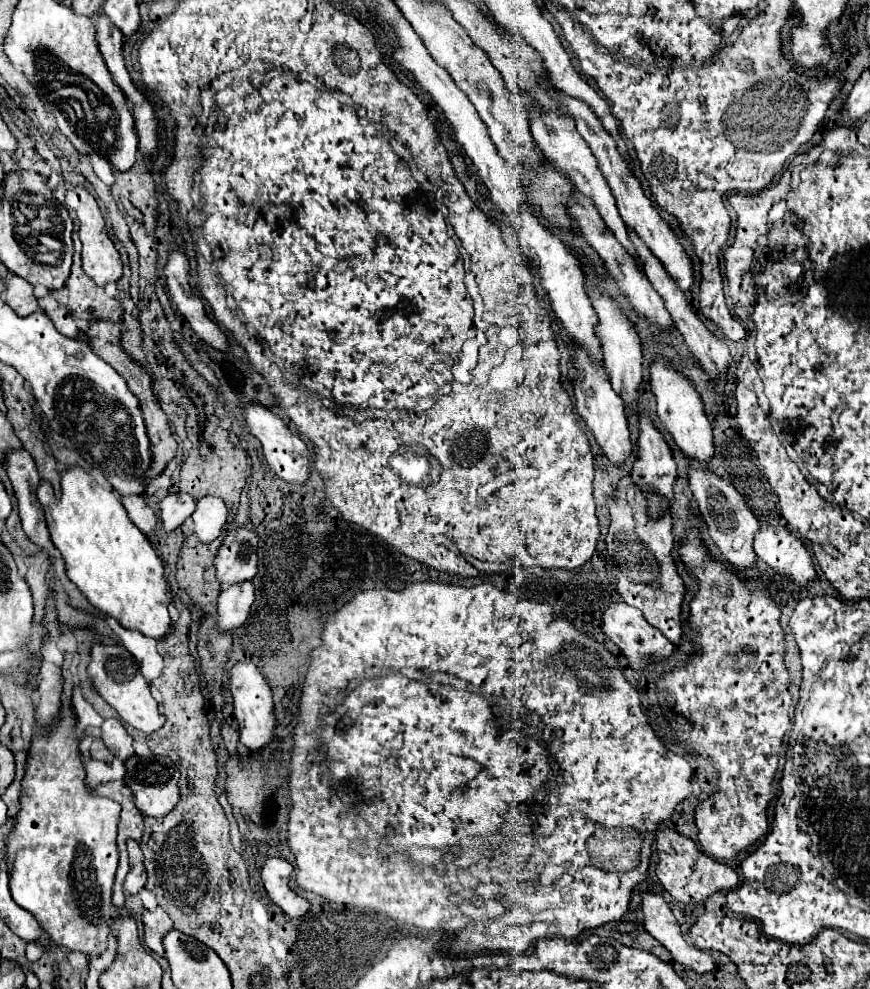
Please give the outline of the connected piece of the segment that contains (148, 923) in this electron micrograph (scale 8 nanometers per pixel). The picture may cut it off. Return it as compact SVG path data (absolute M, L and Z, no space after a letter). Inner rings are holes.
M157 907L157 909L153 909L153 911L145 909L145 911L141 913L141 917L143 917L143 927L145 927L145 945L147 945L151 951L155 951L157 955L163 957L165 951L163 951L161 941L163 941L165 933L173 927L173 921L169 919L169 915L167 915L161 907Z

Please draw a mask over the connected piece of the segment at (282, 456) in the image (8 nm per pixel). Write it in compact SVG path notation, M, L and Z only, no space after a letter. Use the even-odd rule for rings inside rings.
M243 401L243 417L245 417L249 433L261 441L269 467L285 481L291 481L291 483L307 481L307 477L309 477L309 451L307 451L305 443L299 439L299 435L293 435L275 413L271 413L269 409L265 409L263 405L253 403L253 401Z

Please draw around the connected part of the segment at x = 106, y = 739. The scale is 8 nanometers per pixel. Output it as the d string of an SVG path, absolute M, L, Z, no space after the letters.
M105 719L101 725L101 739L105 747L121 761L133 755L133 739L117 719Z

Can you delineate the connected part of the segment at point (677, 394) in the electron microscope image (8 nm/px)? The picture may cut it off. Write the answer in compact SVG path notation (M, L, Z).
M657 357L657 361L651 363L651 389L657 397L657 417L661 419L663 427L673 437L673 443L681 449L681 453L687 459L699 461L699 463L711 463L715 457L713 447L713 435L711 435L711 423L705 417L703 403L695 389L689 385L689 381L673 371L663 357Z

